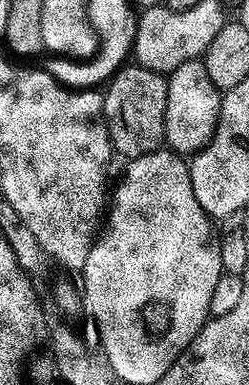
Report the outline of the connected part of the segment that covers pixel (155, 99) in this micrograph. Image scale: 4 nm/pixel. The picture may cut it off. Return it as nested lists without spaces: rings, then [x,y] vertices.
[[[136,62],[122,66],[113,73],[103,95],[105,125],[109,131],[109,141],[113,143],[113,151],[118,157],[125,156],[124,159],[130,161],[143,154],[162,151],[165,144],[168,85],[168,79],[162,73],[142,68]]]

